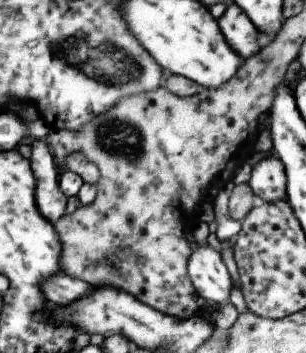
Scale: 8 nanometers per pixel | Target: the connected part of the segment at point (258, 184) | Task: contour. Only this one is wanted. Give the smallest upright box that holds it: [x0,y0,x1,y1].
[248,154,287,203]

